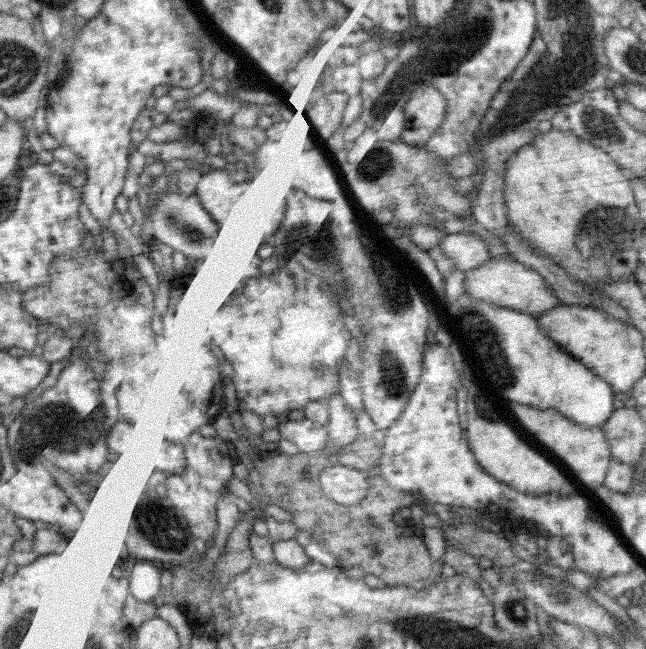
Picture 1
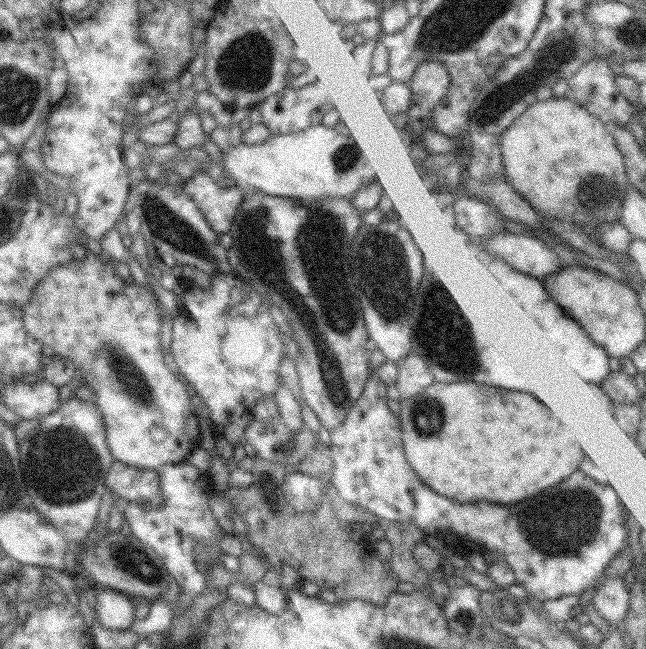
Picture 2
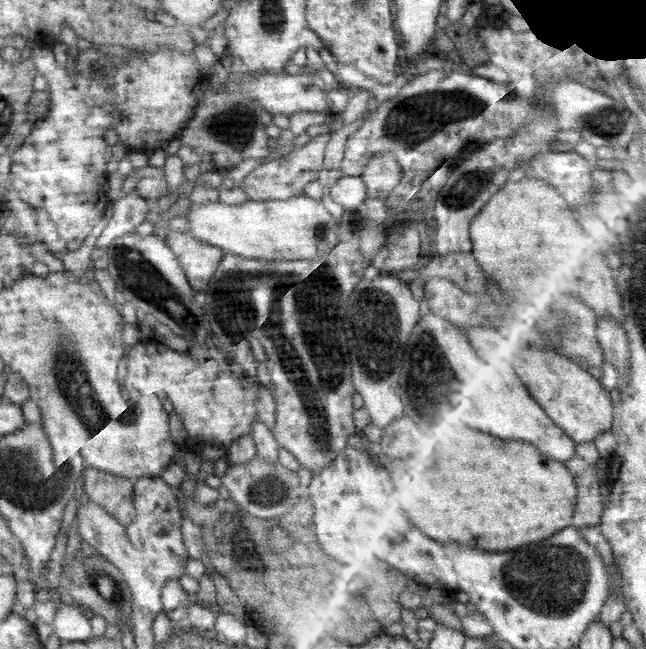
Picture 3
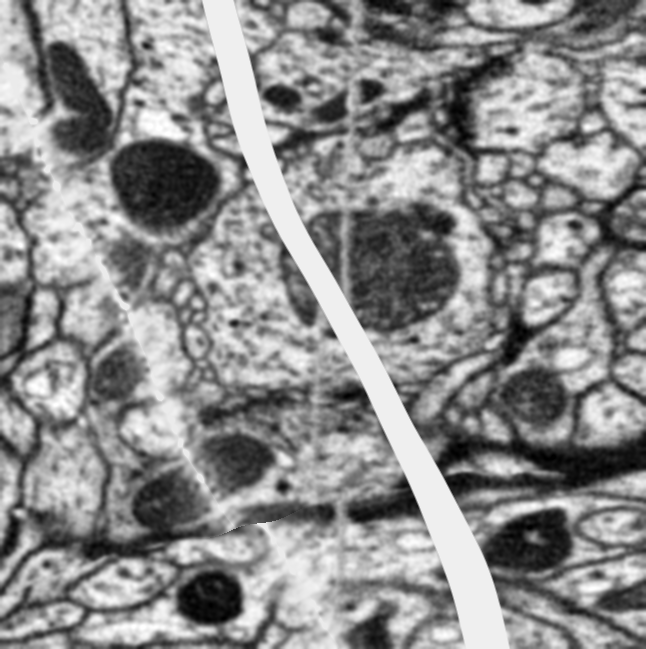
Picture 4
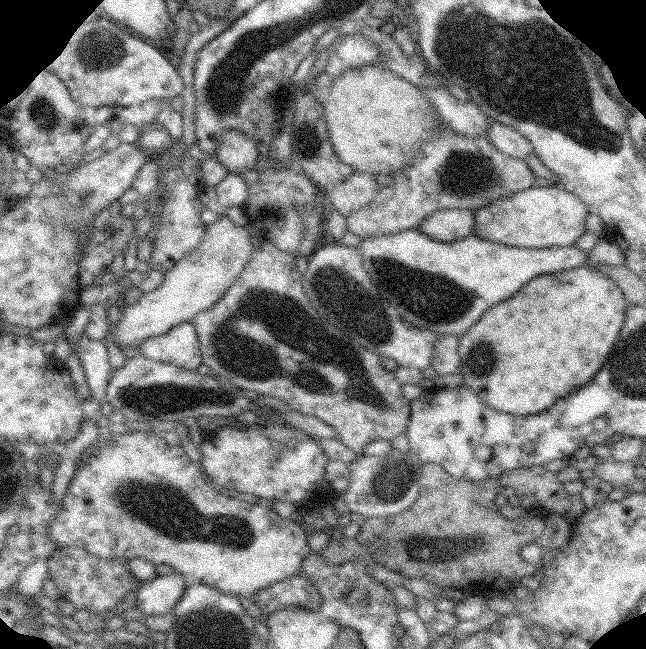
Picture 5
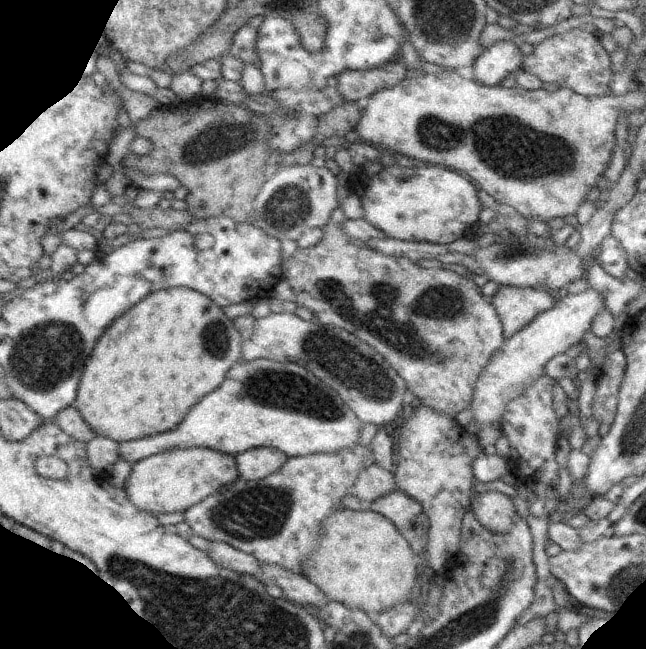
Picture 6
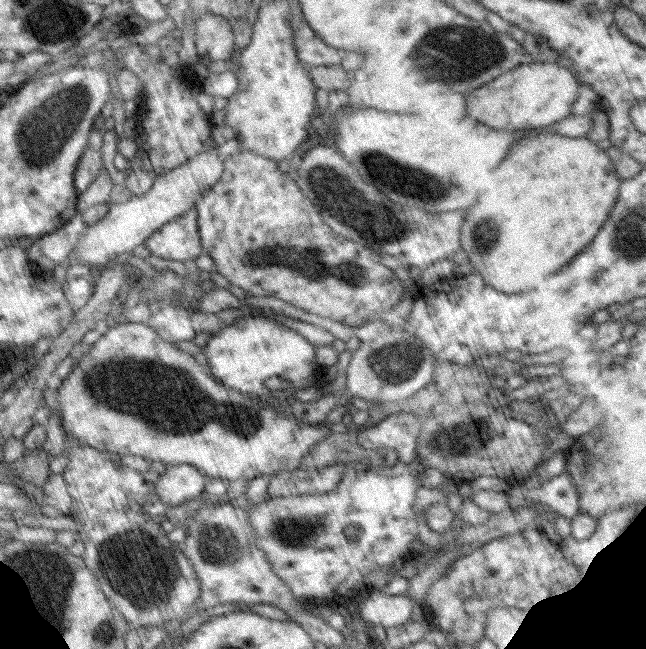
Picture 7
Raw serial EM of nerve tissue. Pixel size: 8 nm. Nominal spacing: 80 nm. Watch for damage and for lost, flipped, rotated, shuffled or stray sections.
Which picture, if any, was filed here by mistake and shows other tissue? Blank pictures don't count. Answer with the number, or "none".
4

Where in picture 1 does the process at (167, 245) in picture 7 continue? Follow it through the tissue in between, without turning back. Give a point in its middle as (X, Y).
(228, 203)

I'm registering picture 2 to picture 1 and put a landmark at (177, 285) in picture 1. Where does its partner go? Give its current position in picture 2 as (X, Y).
(182, 313)

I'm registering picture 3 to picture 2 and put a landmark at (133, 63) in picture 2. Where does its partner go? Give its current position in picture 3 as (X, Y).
(118, 118)

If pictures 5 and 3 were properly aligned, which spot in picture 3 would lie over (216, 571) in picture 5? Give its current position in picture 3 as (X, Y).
(64, 442)

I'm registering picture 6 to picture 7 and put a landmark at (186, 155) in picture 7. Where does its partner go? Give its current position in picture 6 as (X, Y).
(516, 397)

